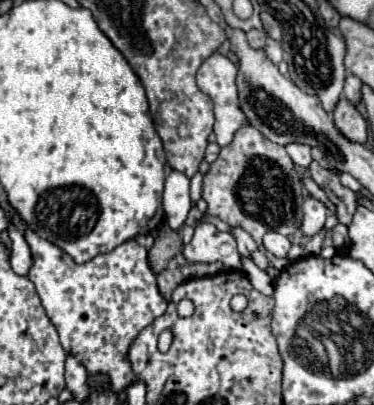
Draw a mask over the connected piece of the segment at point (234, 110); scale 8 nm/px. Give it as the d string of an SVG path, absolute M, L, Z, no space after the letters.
M212 54L198 70L198 76L196 76L196 82L200 86L200 90L204 94L208 94L214 102L214 116L216 116L216 124L214 124L214 134L216 134L216 142L220 146L228 146L232 140L234 140L234 134L236 130L240 130L242 126L248 124L248 118L246 114L242 112L240 104L238 104L238 86L236 86L236 74L238 74L238 68L236 64L232 64L226 56L222 54Z

